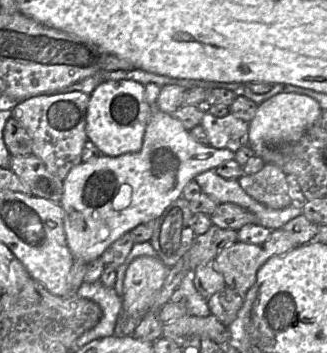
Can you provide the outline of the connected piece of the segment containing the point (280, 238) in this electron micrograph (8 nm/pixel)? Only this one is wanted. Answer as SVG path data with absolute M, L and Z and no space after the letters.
M282 228L271 231L269 238L261 244L237 242L224 248L215 258L215 269L224 277L226 286L244 297L256 282L259 268L272 256L285 253L299 246L294 238Z

